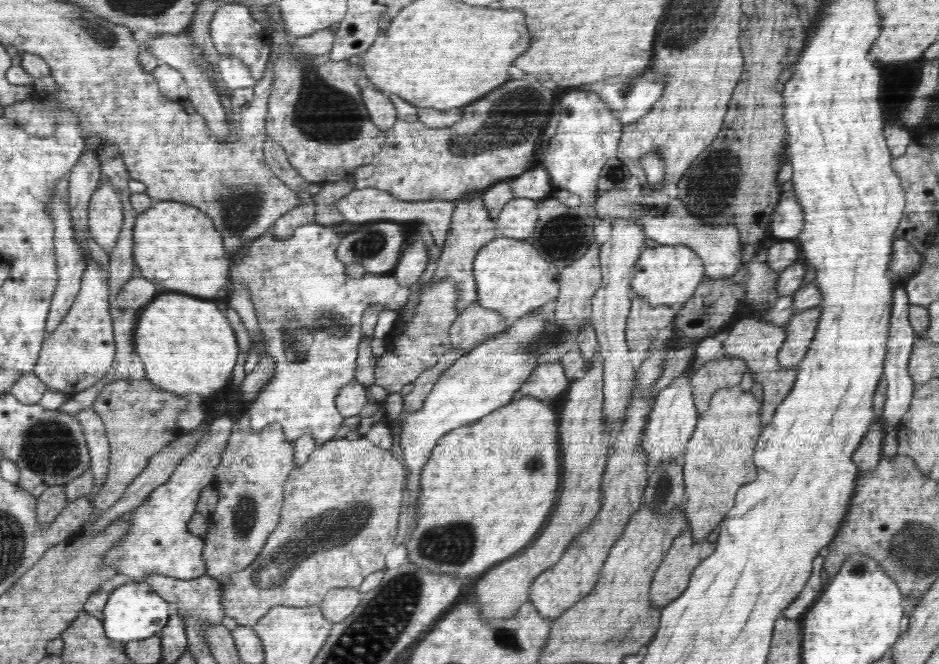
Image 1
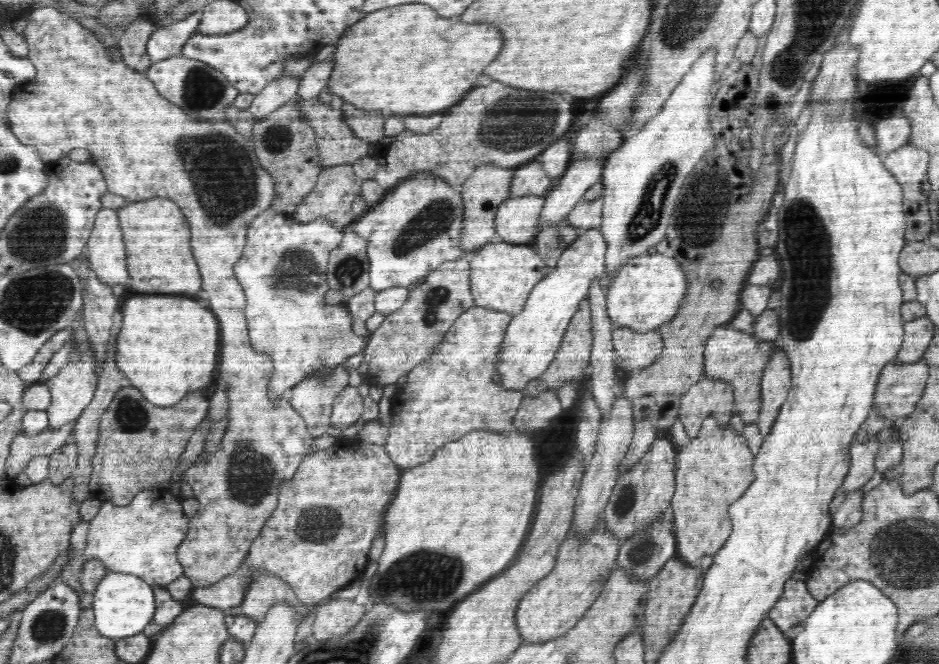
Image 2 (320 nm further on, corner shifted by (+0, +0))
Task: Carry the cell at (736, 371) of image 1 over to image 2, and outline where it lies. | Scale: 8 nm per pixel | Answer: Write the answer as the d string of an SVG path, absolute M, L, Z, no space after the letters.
M705 378L692 385L681 398L679 419L687 436L693 439L708 415L726 423L735 410L734 390L724 379Z

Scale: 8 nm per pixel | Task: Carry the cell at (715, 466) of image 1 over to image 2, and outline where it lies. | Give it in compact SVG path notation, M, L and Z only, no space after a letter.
M714 415L704 418L701 429L696 437L685 446L679 449L677 454L675 472L675 491L671 500L674 518L674 533L676 534L677 553L682 554L688 560L688 564L700 562L702 556L715 556L716 550L724 546L732 532L728 506L732 500L740 498L744 490L752 484L752 460L755 456L750 454L750 448L742 436L736 436L732 430L722 430L720 422Z

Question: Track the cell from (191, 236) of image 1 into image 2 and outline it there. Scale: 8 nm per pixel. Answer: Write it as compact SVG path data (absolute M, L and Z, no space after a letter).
M160 197L128 202L117 210L128 260L127 271L132 278L130 286L134 290L138 288L138 292L146 292L144 288L148 288L148 292L152 292L152 286L146 282L136 284L142 282L142 278L168 280L168 286L162 286L162 294L194 294L203 288L203 278L192 258L193 254L190 254L191 227L186 224L186 215L182 212L173 200Z

